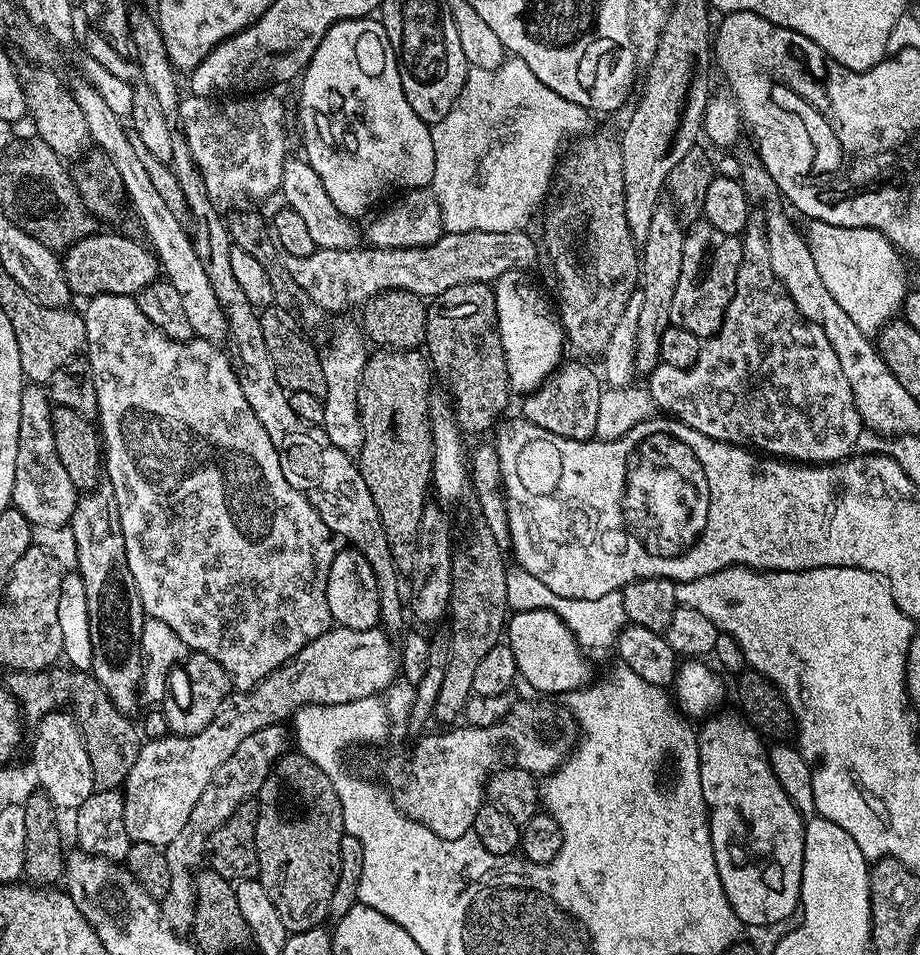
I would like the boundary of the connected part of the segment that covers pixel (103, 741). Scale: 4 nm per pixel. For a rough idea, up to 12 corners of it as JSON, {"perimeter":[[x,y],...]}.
{"perimeter":[[8,672],[23,715],[69,700],[97,792],[119,789],[141,733],[88,672]]}

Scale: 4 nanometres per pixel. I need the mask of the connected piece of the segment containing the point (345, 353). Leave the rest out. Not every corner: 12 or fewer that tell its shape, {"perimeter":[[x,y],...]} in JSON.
{"perimeter":[[359,323],[320,352],[323,430],[349,454],[364,441],[358,390],[370,355]]}

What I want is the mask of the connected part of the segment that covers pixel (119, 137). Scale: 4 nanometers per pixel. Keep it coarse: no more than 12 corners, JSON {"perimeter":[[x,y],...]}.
{"perimeter":[[73,85],[91,143],[106,154],[165,279],[199,339],[227,337],[193,237],[155,191],[114,112]]}

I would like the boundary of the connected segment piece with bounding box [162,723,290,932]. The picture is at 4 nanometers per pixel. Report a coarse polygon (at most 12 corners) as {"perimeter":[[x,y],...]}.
{"perimeter":[[283,723],[254,730],[214,770],[163,849],[165,921],[192,927],[194,873],[210,834],[259,793],[289,748]]}

